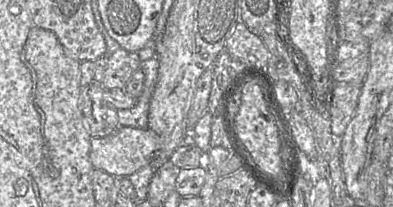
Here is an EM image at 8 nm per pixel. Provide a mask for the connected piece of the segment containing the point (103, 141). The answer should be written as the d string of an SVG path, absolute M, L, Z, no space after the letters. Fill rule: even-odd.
M123 126L107 136L92 138L89 157L94 170L104 171L115 177L123 177L149 164L160 143L160 137L148 128Z

